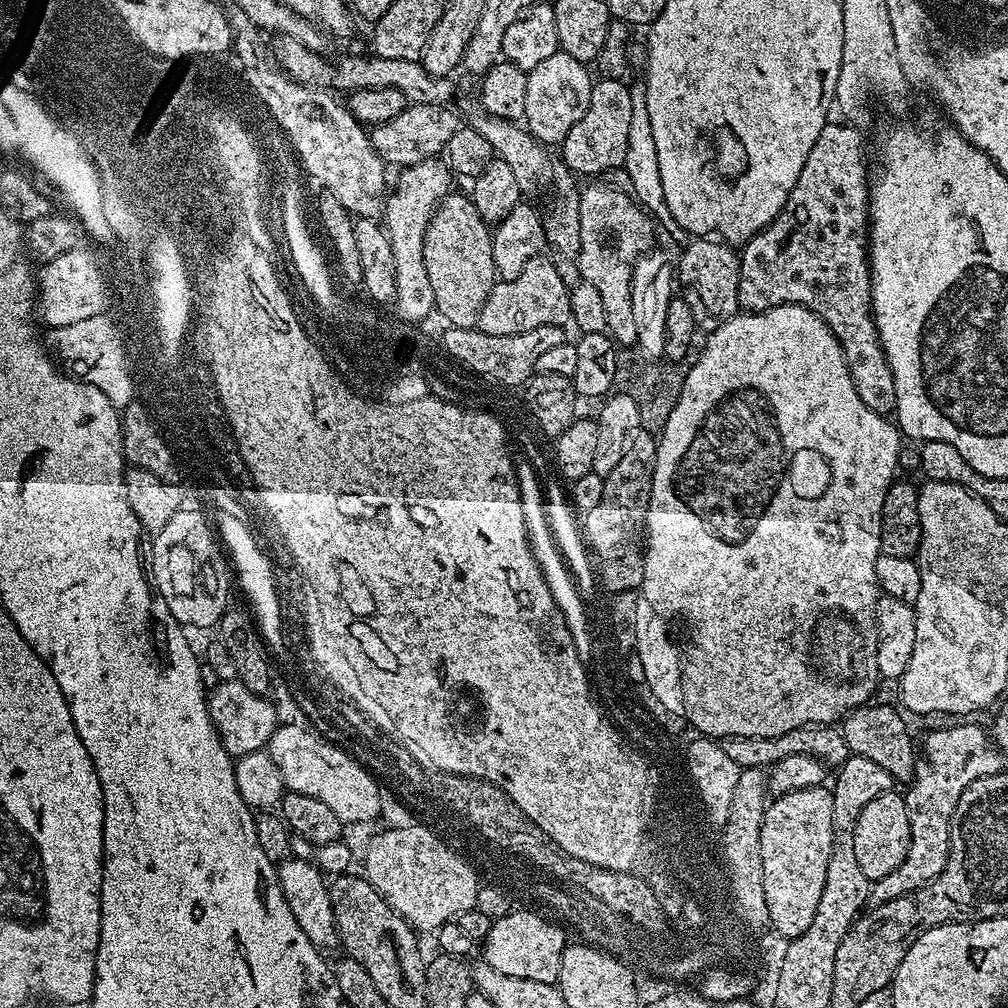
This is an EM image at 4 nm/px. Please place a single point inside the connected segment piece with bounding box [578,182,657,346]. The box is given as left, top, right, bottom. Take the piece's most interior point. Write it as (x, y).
(615, 230)

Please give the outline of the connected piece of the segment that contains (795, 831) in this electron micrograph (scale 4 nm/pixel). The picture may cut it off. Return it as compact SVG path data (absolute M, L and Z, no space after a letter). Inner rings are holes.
M827 787L803 788L777 796L764 811L762 822L762 887L766 890L766 910L771 914L785 941L806 934L818 901L822 899L822 886L826 886L826 866L832 853L832 793Z

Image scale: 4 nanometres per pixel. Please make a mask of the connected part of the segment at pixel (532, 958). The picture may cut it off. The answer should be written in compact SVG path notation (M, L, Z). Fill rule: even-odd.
M513 909L502 918L493 921L487 938L482 942L483 961L494 970L512 978L556 984L559 981L561 958L568 945L564 929L553 919L532 910Z

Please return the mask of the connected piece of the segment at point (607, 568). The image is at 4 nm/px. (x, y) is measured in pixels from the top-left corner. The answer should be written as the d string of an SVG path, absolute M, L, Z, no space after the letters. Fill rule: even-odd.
M651 432L634 434L630 450L622 454L622 459L610 474L604 477L602 502L594 510L583 513L582 533L592 541L601 559L604 583L609 588L632 588L643 580L644 550L648 523L648 503L652 493L652 475L656 465L656 446L658 440Z

